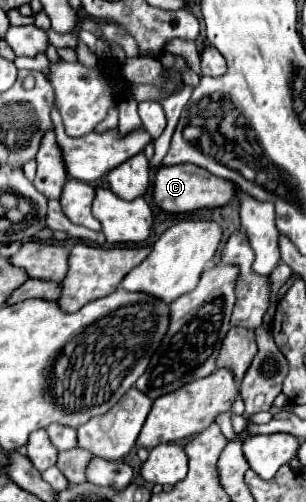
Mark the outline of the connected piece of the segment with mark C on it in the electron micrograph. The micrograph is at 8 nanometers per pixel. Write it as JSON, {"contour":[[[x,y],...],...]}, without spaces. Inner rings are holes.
{"contour":[[[171,165],[161,167],[153,181],[153,197],[163,211],[169,213],[191,213],[197,209],[213,209],[227,205],[237,195],[233,181],[215,177],[197,165]]]}

